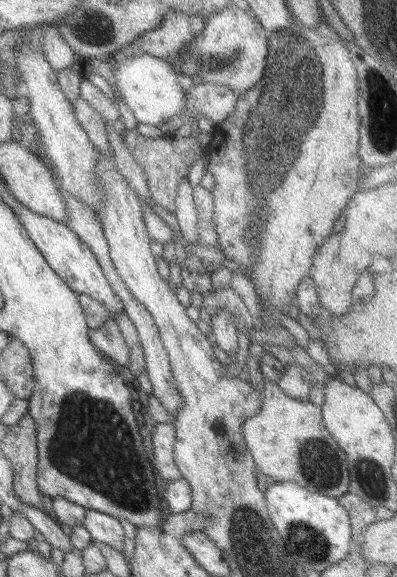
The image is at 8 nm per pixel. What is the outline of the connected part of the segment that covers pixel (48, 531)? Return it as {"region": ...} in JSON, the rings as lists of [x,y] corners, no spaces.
{"region":[[[19,501],[20,513],[31,523],[31,526],[43,535],[44,541],[50,545],[50,547],[54,547],[54,549],[58,549],[58,551],[62,551],[62,553],[66,553],[73,549],[68,536],[65,535],[60,529],[60,525],[57,522],[54,522],[44,511],[40,511],[35,507],[30,507],[29,505],[25,505]]]}

